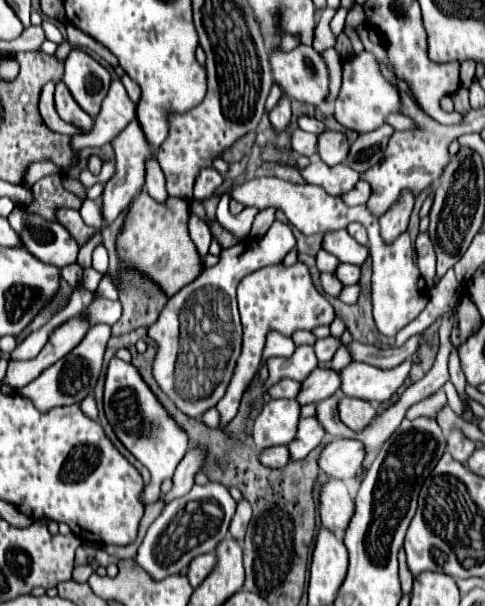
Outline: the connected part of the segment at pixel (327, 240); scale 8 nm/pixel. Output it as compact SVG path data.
M346 229L326 233L322 241L322 249L338 257L342 263L352 263L352 265L360 265L364 263L364 257L368 257L368 249L356 243Z

